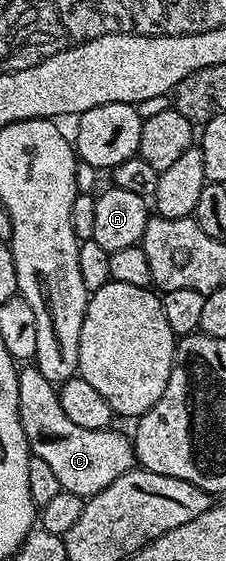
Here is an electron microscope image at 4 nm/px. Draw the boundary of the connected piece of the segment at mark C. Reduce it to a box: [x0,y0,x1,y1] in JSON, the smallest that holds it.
[18,365,137,500]

